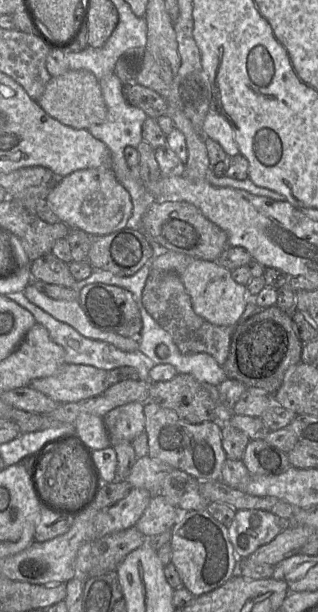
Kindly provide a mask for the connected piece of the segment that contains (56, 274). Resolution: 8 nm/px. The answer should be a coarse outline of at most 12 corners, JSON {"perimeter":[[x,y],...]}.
{"perimeter":[[51,253],[30,264],[33,280],[71,288],[68,265]]}

